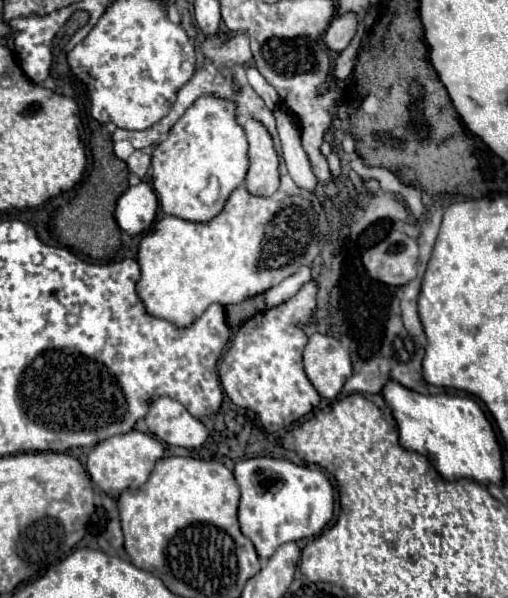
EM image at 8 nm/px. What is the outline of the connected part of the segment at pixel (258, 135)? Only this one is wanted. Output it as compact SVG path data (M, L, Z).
M248 120L244 124L244 132L248 138L248 156L250 168L246 174L246 190L254 196L272 196L278 190L278 154L272 146L272 138L268 130L256 122Z

